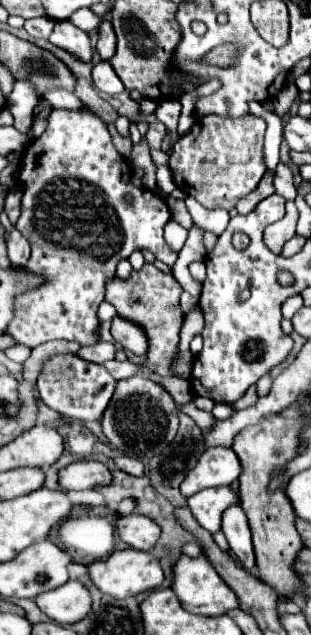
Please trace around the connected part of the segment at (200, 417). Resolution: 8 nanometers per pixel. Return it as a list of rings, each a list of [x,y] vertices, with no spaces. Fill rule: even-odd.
[[[193,403],[183,405],[181,411],[183,411],[185,415],[189,415],[189,417],[201,427],[201,431],[209,431],[209,427],[211,427],[211,423],[213,423],[213,415],[211,415],[211,413],[205,413],[205,411],[197,409]]]

